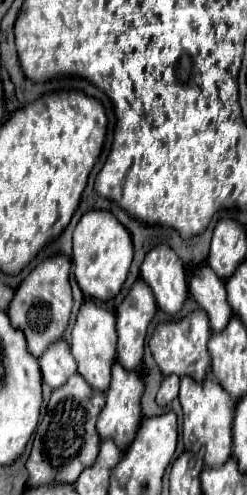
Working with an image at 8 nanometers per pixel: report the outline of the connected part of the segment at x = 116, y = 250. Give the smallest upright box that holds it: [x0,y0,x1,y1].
[73,210,133,300]

